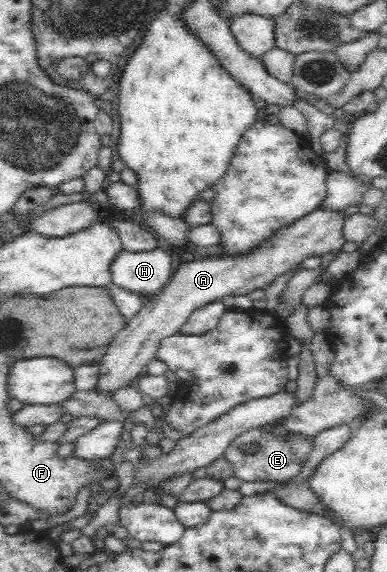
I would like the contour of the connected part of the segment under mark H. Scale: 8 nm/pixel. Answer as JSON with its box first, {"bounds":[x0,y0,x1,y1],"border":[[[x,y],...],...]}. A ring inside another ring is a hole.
{"bounds":[109,245,174,298],"border":[[[163,245],[155,247],[151,251],[125,251],[123,249],[123,251],[119,251],[115,255],[115,259],[112,259],[111,265],[109,265],[111,284],[133,293],[140,293],[142,297],[148,298],[159,291],[159,289],[163,289],[165,283],[171,277],[173,272],[173,267],[171,267],[173,255],[174,252]]]}

